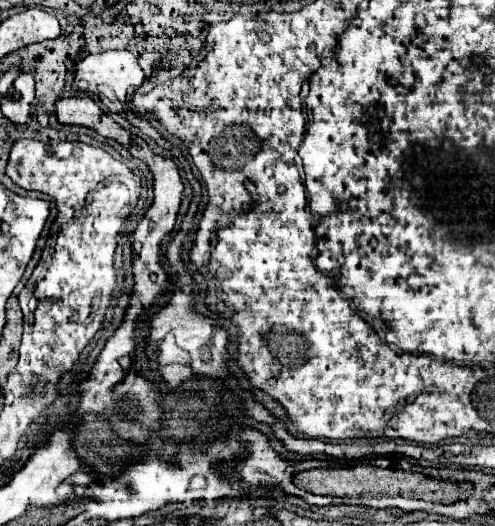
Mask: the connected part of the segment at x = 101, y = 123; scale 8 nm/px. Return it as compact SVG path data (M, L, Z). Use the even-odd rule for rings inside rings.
M77 96L77 98L61 98L55 104L57 108L57 120L61 124L77 124L77 126L87 126L101 136L113 138L121 142L126 148L131 144L131 132L123 130L109 114L103 114L103 110L89 98L89 96Z

